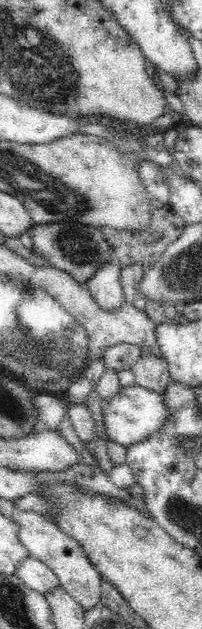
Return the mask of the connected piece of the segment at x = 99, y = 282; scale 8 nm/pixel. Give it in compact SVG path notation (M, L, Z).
M117 262L104 264L86 282L87 290L103 309L113 311L125 304L121 284L121 265Z

